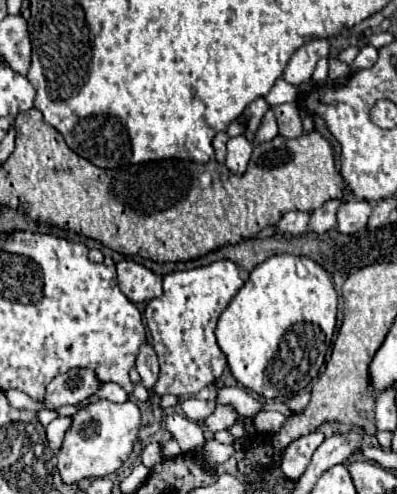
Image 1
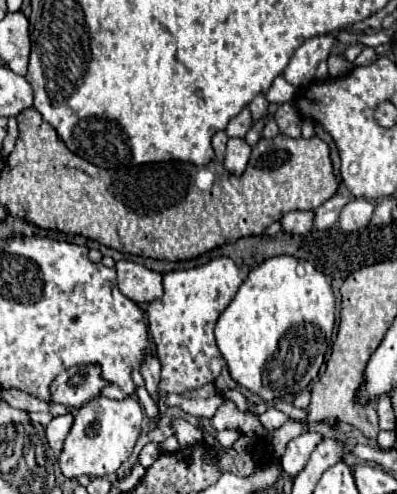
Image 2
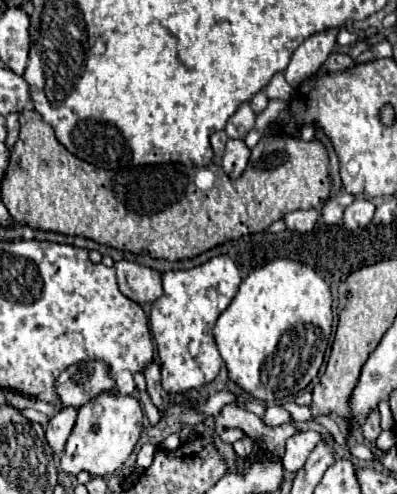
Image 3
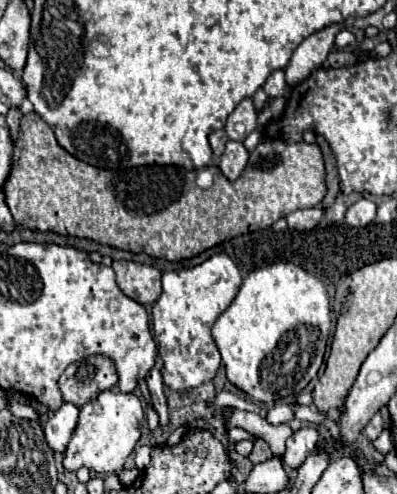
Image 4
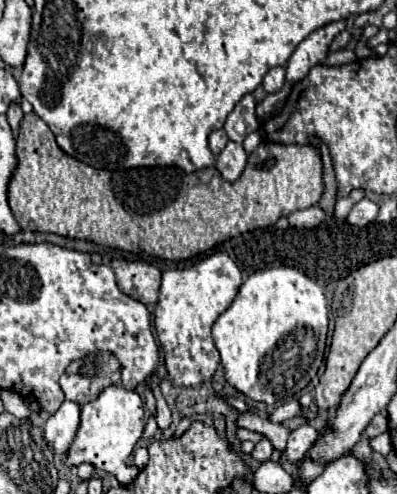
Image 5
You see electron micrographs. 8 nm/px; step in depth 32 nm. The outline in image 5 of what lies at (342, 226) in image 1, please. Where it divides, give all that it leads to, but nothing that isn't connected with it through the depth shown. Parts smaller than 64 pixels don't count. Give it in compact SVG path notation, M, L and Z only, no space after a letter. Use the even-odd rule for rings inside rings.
M362 198L358 204L352 206L346 222L352 226L368 226L378 214L378 204L374 204L368 198Z

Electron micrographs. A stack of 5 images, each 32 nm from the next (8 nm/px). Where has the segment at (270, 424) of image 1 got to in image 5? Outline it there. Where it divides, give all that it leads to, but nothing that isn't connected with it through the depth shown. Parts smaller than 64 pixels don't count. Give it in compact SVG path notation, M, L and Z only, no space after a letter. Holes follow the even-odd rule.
M292 400L292 402L284 404L284 406L274 408L274 410L268 414L268 418L270 418L272 422L284 422L284 420L296 418L298 412L300 412L300 404L298 404L298 400Z

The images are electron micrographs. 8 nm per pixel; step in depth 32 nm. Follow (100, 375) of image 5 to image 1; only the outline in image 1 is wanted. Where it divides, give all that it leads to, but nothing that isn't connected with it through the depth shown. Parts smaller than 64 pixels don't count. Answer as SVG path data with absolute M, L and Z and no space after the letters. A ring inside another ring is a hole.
M74 368L70 372L64 372L56 376L44 392L44 408L56 410L66 404L80 404L88 396L96 392L100 382L96 380L94 372L88 372L86 368Z

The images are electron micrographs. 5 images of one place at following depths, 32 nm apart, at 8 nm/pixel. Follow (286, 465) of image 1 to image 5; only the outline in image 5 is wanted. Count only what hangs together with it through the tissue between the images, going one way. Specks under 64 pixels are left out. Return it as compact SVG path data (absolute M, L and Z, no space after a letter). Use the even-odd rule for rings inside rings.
M308 424L292 430L286 444L286 452L284 452L286 460L292 464L300 464L316 440L318 440L318 432Z

